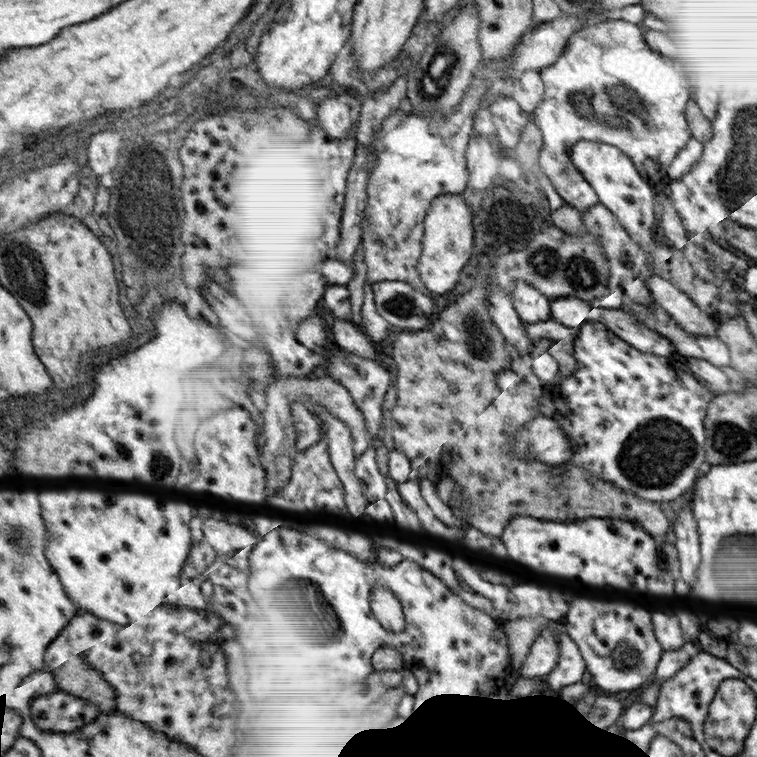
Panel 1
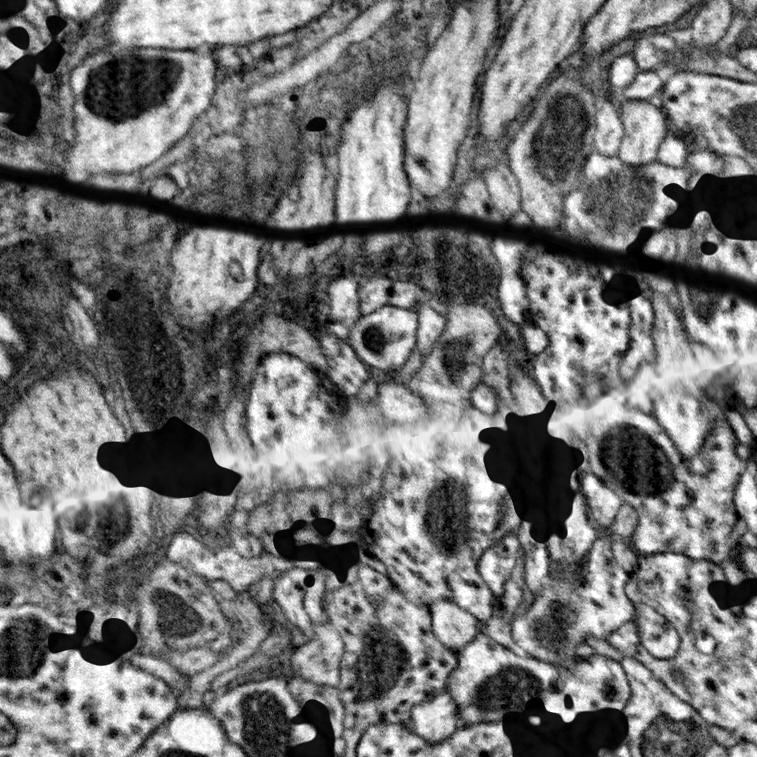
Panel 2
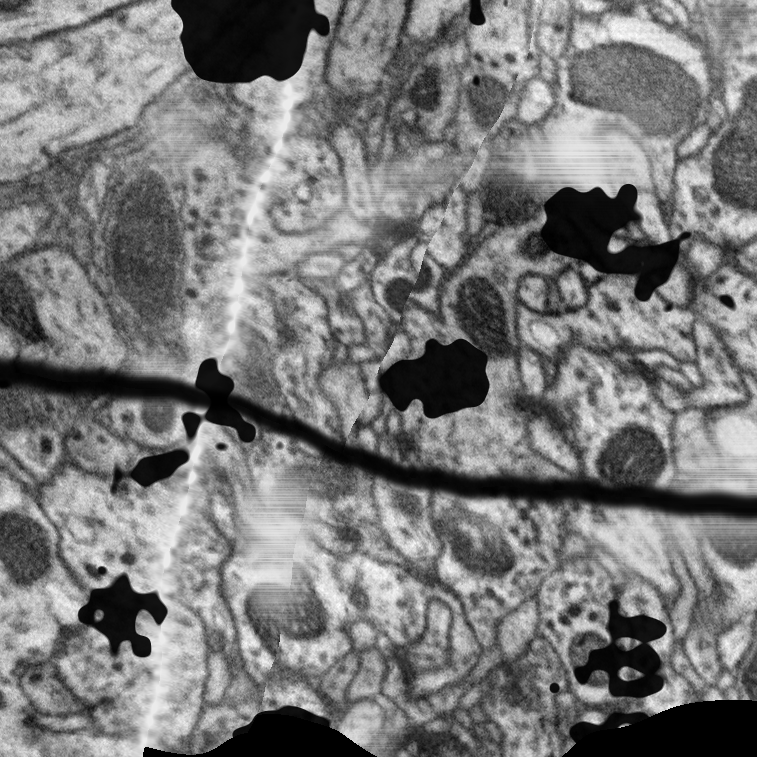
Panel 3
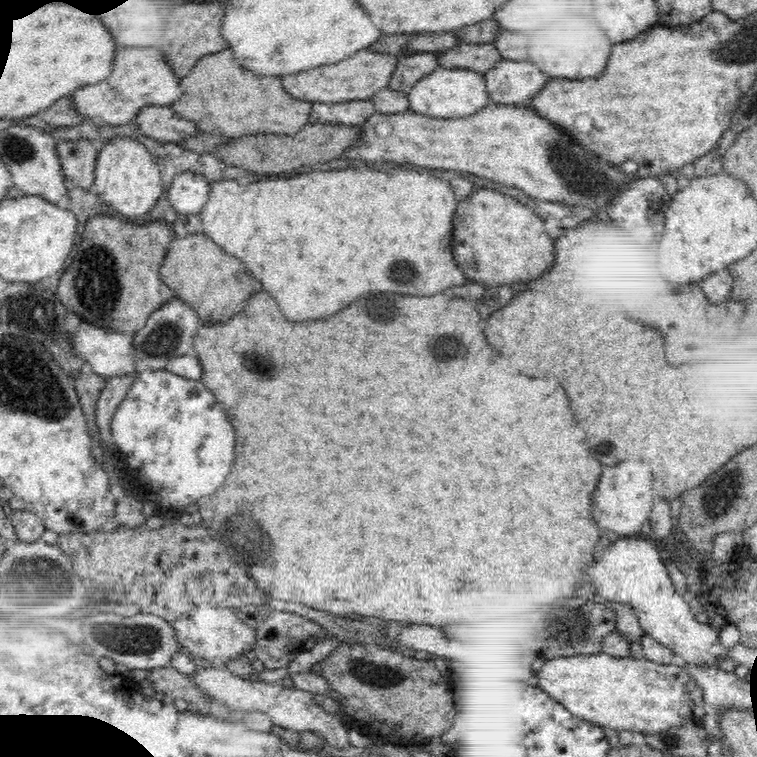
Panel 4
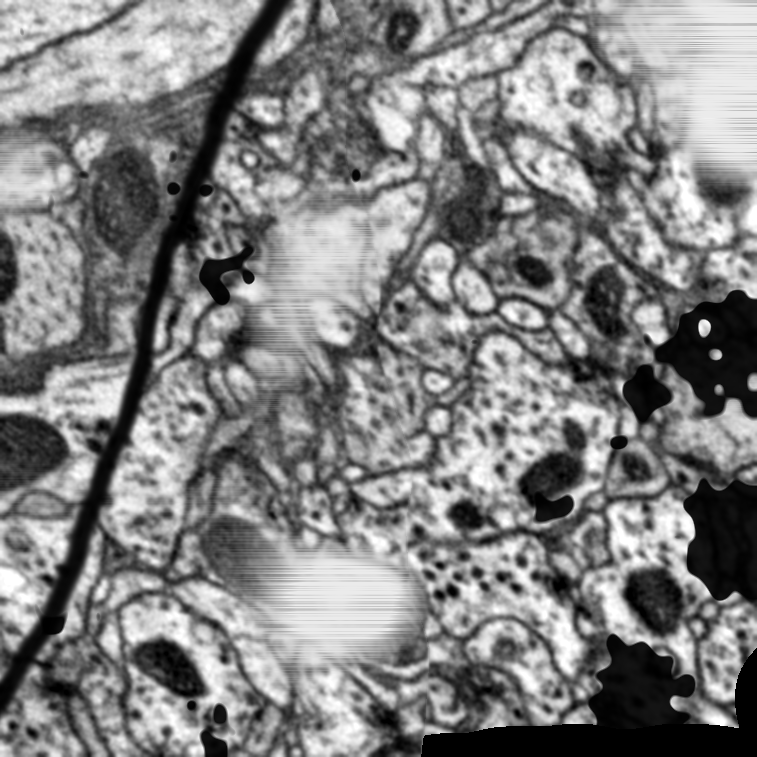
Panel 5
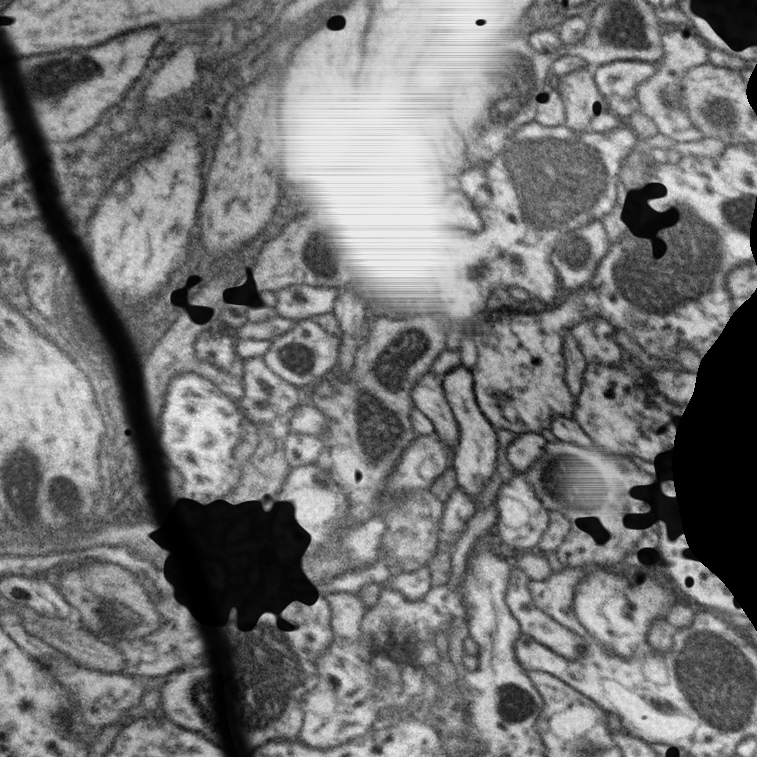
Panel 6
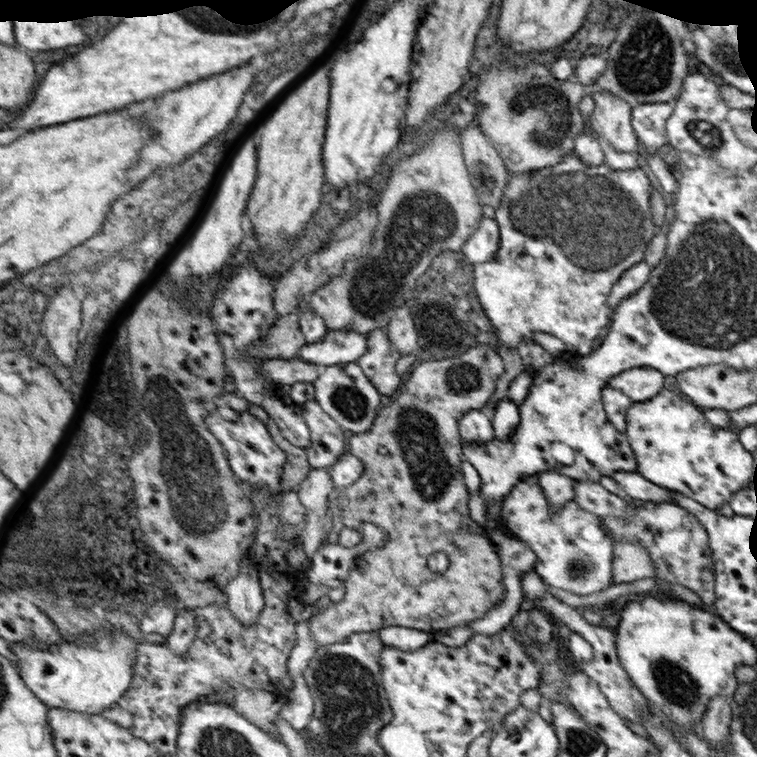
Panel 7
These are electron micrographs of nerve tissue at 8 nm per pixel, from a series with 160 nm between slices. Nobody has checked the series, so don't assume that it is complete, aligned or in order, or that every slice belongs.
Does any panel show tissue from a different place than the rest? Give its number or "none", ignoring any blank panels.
4

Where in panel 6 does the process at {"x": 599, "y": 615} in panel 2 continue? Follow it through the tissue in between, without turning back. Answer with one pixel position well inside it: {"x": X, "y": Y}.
{"x": 534, "y": 624}

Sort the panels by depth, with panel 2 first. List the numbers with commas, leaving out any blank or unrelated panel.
2, 6, 7, 3, 1, 5

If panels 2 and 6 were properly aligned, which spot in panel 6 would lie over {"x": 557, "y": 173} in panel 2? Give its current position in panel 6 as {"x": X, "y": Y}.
{"x": 500, "y": 149}

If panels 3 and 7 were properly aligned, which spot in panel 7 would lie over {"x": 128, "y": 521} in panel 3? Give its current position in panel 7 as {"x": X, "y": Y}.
{"x": 68, "y": 648}

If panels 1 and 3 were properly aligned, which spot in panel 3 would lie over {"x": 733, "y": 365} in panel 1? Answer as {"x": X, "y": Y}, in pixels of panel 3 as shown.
{"x": 703, "y": 366}

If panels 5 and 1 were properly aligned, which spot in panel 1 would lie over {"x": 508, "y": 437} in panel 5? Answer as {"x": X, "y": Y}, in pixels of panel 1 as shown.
{"x": 599, "y": 415}

